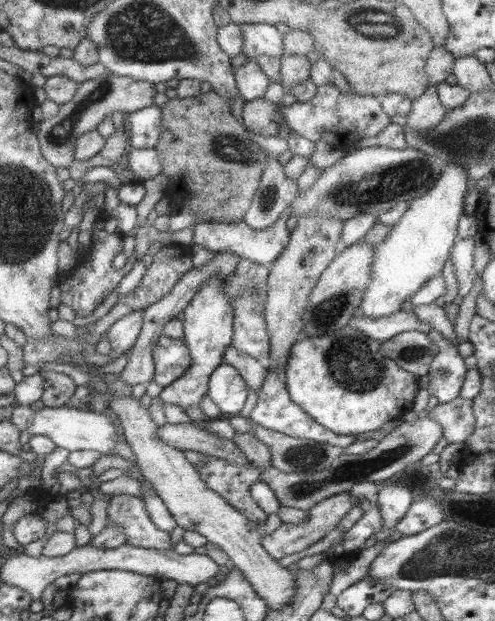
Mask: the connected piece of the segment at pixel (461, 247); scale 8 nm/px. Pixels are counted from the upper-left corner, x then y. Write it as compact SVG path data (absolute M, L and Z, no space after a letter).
M464 237L454 243L450 253L450 262L452 264L453 274L458 282L458 291L456 296L464 297L470 293L474 278L477 276L473 265L474 243L473 237Z

